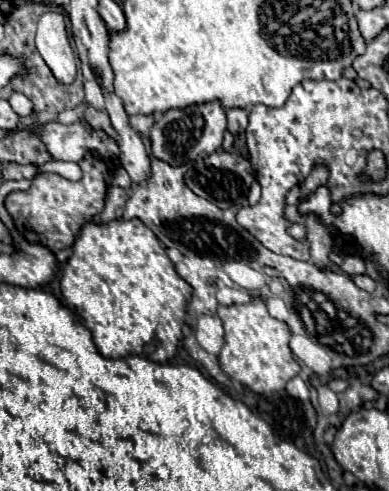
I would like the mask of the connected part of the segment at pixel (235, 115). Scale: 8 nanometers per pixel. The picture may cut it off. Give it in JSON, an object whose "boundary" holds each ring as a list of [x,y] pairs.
{"boundary":[[[231,108],[227,110],[227,122],[229,122],[229,132],[233,136],[237,136],[239,132],[243,132],[247,128],[247,112],[241,108]]]}

